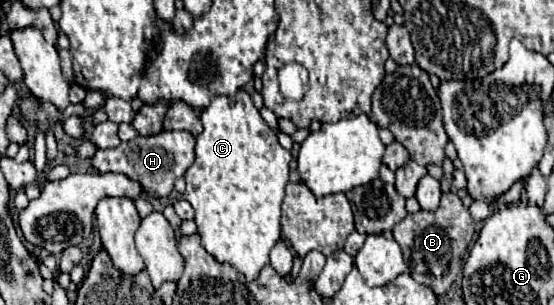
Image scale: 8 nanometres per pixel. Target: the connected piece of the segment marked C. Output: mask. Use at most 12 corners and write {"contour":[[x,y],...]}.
{"contour":[[247,92],[201,114],[185,200],[253,282],[281,240],[291,152]]}

